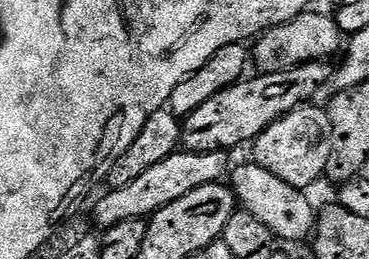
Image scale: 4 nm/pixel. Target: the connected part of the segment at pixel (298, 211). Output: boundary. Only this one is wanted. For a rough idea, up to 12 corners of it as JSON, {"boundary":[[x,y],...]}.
{"boundary":[[246,160],[229,175],[237,205],[275,239],[314,233],[307,195]]}

